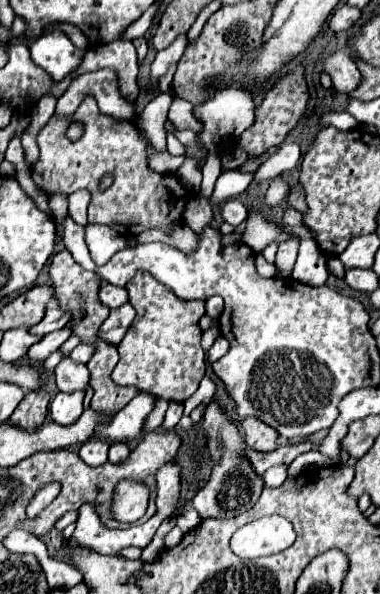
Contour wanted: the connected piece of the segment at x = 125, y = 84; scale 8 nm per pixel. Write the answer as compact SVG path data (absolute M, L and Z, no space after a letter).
M117 40L105 46L97 46L87 50L85 54L85 62L81 64L81 70L77 70L75 76L91 72L91 70L99 70L99 68L113 68L119 74L119 86L121 86L121 94L133 102L139 94L135 76L137 76L137 52L135 46L131 46L129 40Z

